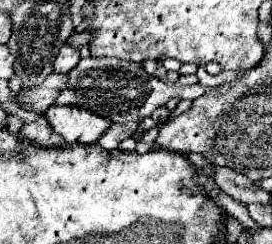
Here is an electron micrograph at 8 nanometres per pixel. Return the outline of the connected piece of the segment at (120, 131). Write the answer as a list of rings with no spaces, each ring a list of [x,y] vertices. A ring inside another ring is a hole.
[[[112,123],[110,129],[100,137],[98,145],[108,149],[108,151],[114,151],[118,147],[120,141],[132,137],[136,133],[136,123],[126,123],[126,125],[118,125],[118,123]]]

